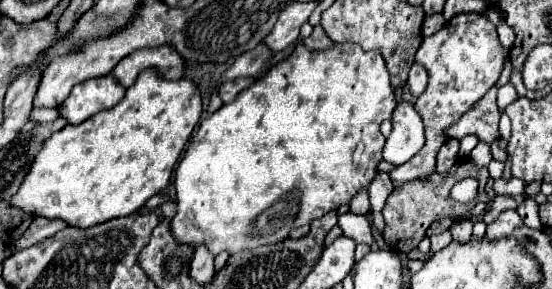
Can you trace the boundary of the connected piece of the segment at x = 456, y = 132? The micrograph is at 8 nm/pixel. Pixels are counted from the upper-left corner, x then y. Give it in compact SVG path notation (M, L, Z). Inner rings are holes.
M506 58L506 68L502 70L502 76L498 78L498 84L494 84L494 88L490 88L490 92L486 92L486 96L482 100L478 100L470 112L466 112L450 130L448 136L450 138L464 138L466 134L476 134L482 142L492 142L494 138L498 138L498 122L500 122L500 112L496 106L496 92L500 86L504 86L506 82L510 82L510 74L512 74L512 62L510 58Z

